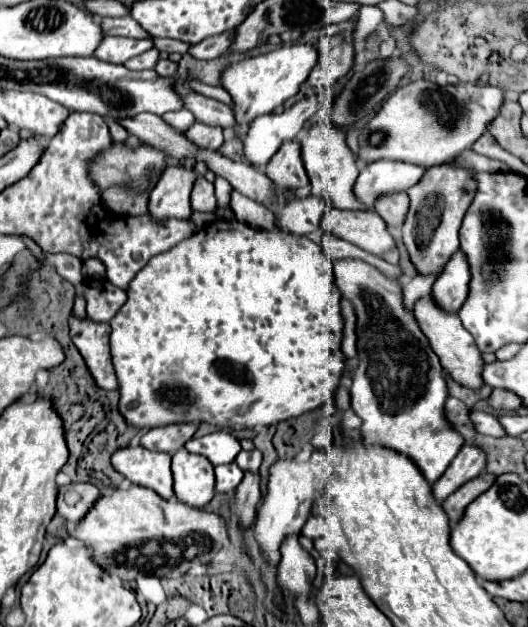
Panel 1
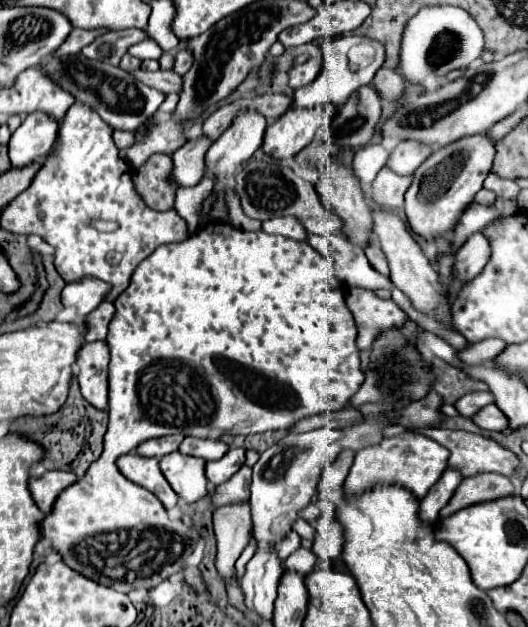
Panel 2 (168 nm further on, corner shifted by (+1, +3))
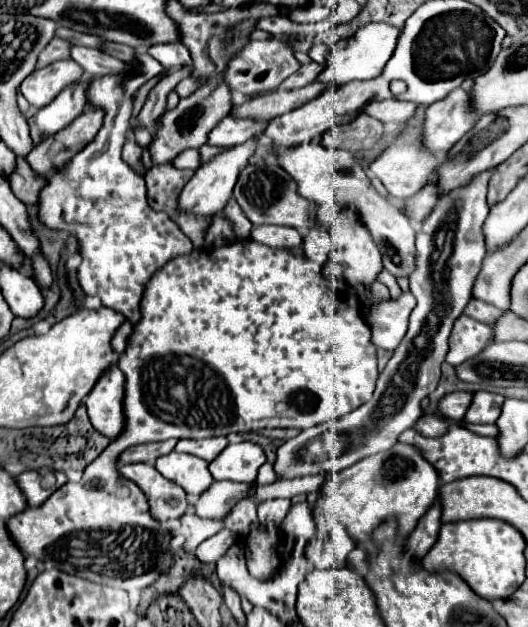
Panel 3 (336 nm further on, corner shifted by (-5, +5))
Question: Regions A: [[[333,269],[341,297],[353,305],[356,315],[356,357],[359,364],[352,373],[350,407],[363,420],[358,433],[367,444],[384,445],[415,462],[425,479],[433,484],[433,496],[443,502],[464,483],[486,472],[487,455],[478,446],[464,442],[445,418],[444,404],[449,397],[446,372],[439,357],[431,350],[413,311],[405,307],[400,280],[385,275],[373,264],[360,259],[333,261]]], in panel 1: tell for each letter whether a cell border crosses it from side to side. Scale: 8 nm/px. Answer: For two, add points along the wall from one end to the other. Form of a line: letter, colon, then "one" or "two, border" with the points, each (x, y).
A: two, border (464, 442), (455, 457), (448, 464), (448, 467), (434, 484)

